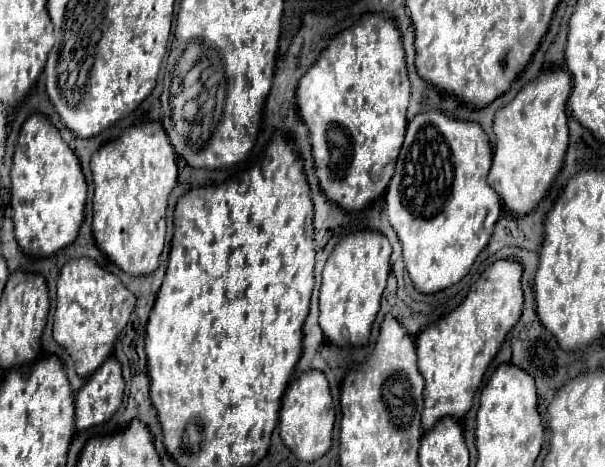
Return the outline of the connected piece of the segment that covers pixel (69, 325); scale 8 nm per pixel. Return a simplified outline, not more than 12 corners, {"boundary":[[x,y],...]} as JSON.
{"boundary":[[92,258],[64,264],[54,340],[80,378],[114,352],[134,294]]}

